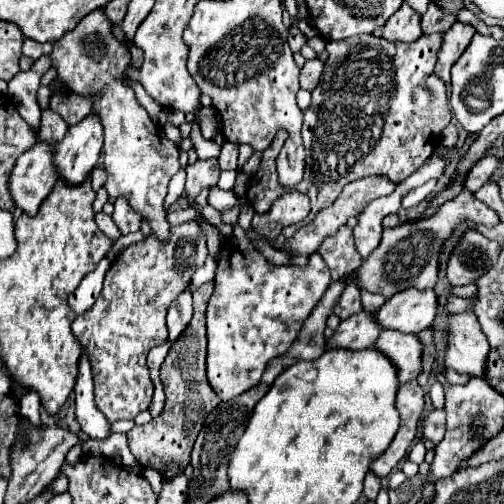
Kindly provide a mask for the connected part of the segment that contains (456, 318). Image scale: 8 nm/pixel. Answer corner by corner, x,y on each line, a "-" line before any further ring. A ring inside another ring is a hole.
474,312
450,314
446,322
446,368
470,376
484,376
486,356
490,352
488,340
480,330

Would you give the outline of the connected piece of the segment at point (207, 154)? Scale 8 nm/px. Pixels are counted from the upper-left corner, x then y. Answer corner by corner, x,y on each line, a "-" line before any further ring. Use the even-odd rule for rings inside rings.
194,122
194,126
192,126
190,138
192,138
194,146
196,146
198,158
206,160
206,158
216,158
216,156
220,154
220,146
218,146
216,142
212,142
212,140
204,140
202,134
200,134
200,130
198,130
198,124
196,124
196,122

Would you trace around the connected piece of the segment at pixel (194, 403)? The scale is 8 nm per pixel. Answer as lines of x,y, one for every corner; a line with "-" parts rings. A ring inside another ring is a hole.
212,282
202,284
200,288
196,288
194,292
194,316
186,328
186,332
182,332
182,336
172,344
166,360
160,366
160,380
164,386
164,394
166,394
166,408
164,412
154,418
152,422
148,422
146,426
134,426
126,436
128,436
128,446
132,450
132,454
138,458
138,462
142,466
150,466
158,472
162,472
164,476
172,478
176,474
182,474
184,468
190,462
190,452
194,446
194,440
206,420
206,416
210,414
212,408
216,408
220,404
220,398
214,394
214,390
210,388
208,380
206,380
206,304
212,296
-
190,328
196,332
194,336
190,336

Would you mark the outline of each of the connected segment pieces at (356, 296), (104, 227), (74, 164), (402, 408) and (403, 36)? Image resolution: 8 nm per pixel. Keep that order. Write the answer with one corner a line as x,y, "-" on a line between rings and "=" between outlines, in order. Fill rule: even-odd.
348,284
340,296
340,300
334,306
334,314
344,320
352,314
358,314
362,310
362,302
360,302
360,288
356,284
=
98,212
98,214
96,214
96,224
98,224
98,228
100,228
108,238
112,238
112,240
118,240
118,238
120,238
120,232
118,232
112,216
108,216
108,214
104,214
104,212
=
88,116
76,126
70,126
64,140
54,148
54,168
58,168
60,180
64,180
70,186
82,184
96,166
100,150
102,150
102,124
96,116
=
416,380
406,382
398,388
396,410
400,412
400,428
386,452
376,458
370,468
370,472
374,472
378,478
386,478
396,468
396,464
406,456
412,438
416,436
418,420
424,410
424,392
=
402,4
398,12
384,24
382,38
390,42
414,42
422,36
420,30
420,14
410,10
408,4

